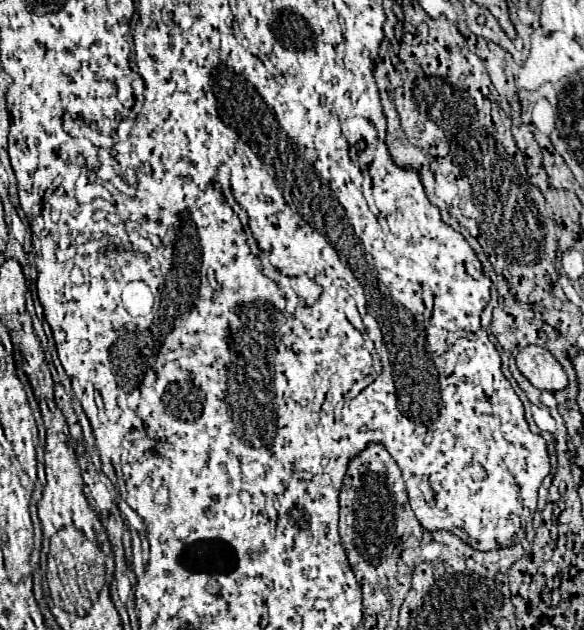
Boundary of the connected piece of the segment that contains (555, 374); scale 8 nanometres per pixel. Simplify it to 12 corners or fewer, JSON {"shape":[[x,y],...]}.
{"shape":[[524,347],[520,373],[538,389],[568,385],[560,363],[544,347]]}

